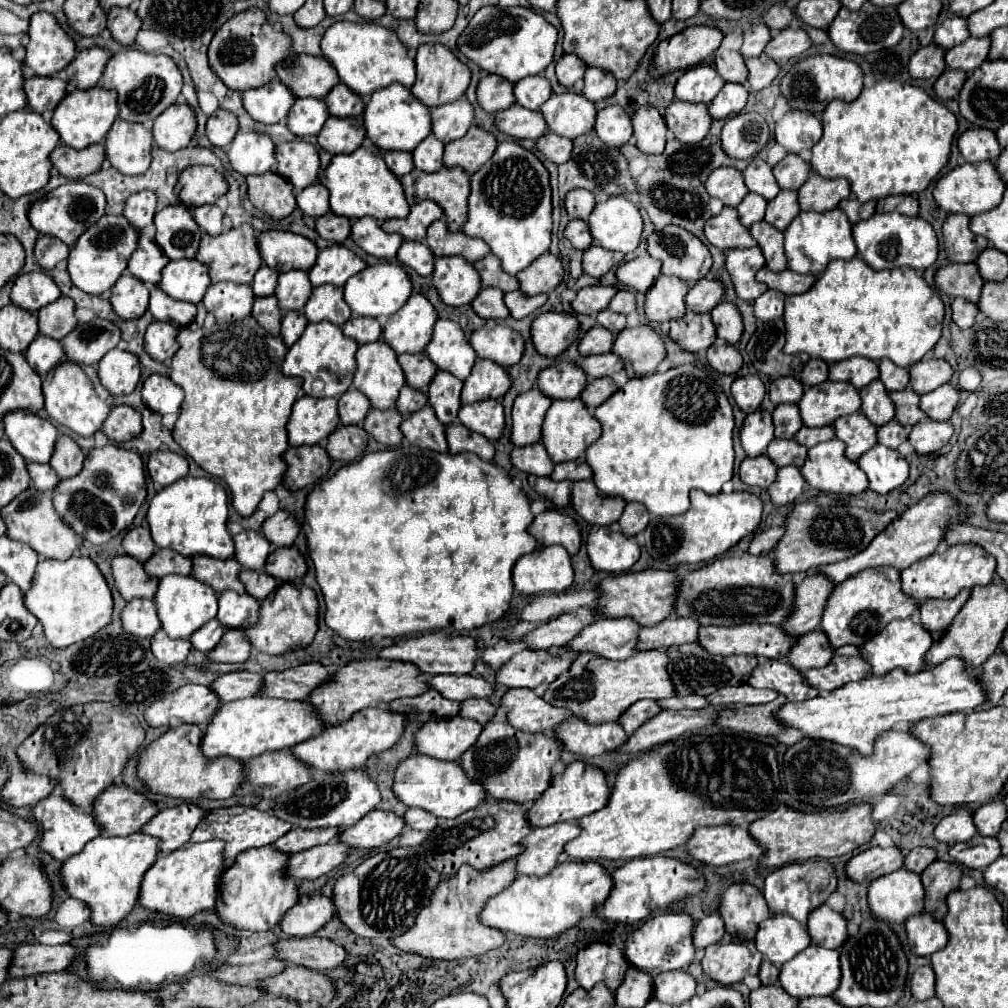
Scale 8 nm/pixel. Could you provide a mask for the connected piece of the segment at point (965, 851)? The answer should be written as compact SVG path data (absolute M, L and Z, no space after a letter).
M975 835L969 841L963 843L955 843L949 849L949 855L971 869L985 869L989 867L999 855L1001 855L1001 845L995 837L983 837L983 835Z

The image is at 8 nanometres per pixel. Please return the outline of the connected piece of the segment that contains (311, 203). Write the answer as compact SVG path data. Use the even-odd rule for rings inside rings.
M315 183L297 193L297 205L305 215L321 217L329 211L329 191L325 189L325 185Z

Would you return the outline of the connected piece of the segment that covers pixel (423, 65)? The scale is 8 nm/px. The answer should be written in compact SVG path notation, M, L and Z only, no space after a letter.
M425 43L417 49L417 81L411 87L411 91L415 93L415 97L419 97L423 103L427 103L427 107L439 107L445 103L451 103L455 99L459 99L461 95L465 95L469 83L471 83L471 71L465 63L461 63L457 59L457 55L441 45L441 43Z

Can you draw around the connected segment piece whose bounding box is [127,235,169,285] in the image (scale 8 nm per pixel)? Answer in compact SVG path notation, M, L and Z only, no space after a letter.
M141 235L139 247L133 253L133 257L129 259L127 269L137 279L157 285L161 281L161 271L167 263L169 263L169 257L165 257L165 253L161 253L161 247L153 239L147 239L145 235Z

